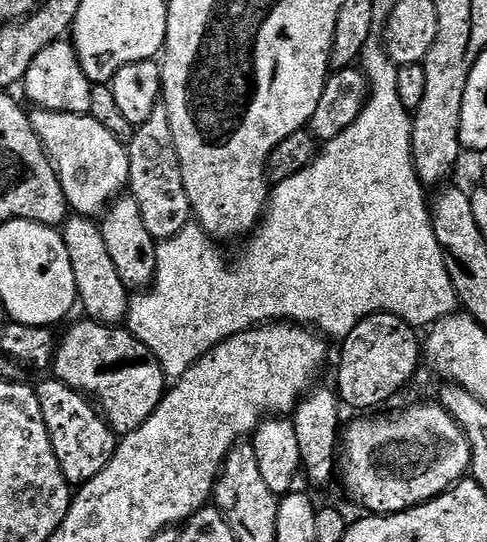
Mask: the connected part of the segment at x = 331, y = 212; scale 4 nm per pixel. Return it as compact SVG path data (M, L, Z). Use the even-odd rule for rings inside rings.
M379 38L369 39L368 44L364 46L362 70L364 78L368 80L368 101L364 104L362 113L358 113L358 121L354 121L354 125L350 125L350 129L338 133L338 137L334 137L328 143L323 144L319 148L315 161L306 169L302 169L302 173L297 173L295 177L290 177L290 181L282 181L271 188L270 202L264 212L264 217L261 219L259 227L252 232L250 238L243 244L243 246L245 245L244 252L241 253L240 260L233 267L224 260L224 255L216 248L219 246L214 242L212 236L206 234L200 228L200 224L195 221L188 222L182 229L182 233L157 242L158 269L156 270L156 282L152 284L150 290L133 294L129 298L126 327L127 330L132 332L135 339L142 341L142 345L146 345L150 349L150 353L154 353L154 357L158 357L158 361L164 370L165 380L181 379L202 356L210 353L210 349L214 349L222 341L226 341L243 331L250 331L253 327L277 321L291 321L296 325L307 325L329 340L343 341L362 320L371 315L397 315L399 319L406 320L412 327L424 329L433 323L437 323L440 319L445 319L457 310L456 290L450 281L450 273L444 264L444 254L438 245L438 237L432 228L430 203L427 198L424 200L426 188L416 176L416 166L412 160L413 116L404 108L398 97L398 73L400 68L388 55Z

